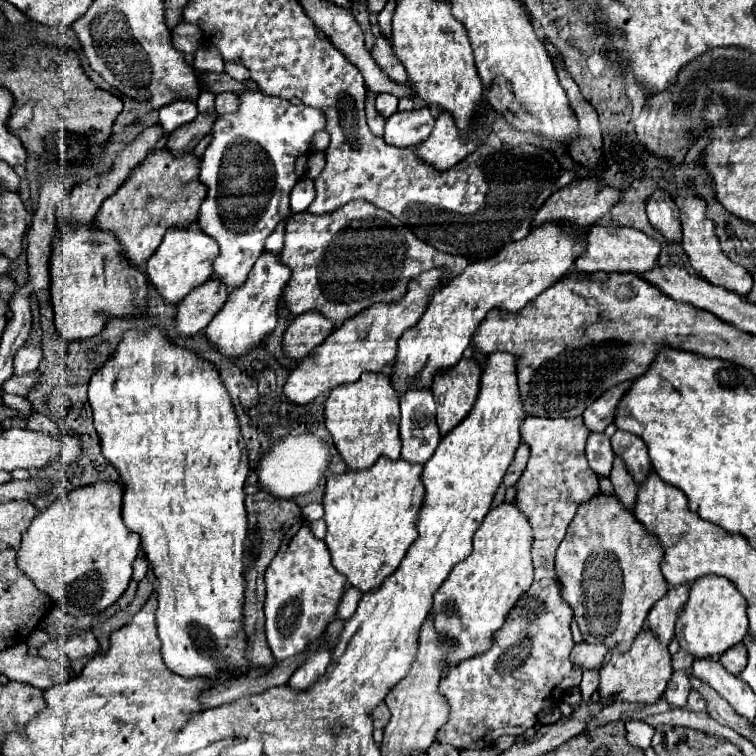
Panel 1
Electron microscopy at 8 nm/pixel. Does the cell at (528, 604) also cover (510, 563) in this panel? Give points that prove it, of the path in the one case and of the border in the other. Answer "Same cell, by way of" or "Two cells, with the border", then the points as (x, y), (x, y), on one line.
Two cells, with the border (499, 631), (507, 620), (511, 609), (515, 607), (516, 602), (532, 585), (534, 579), (534, 567), (531, 557), (533, 531)

